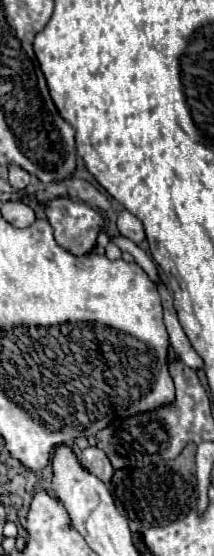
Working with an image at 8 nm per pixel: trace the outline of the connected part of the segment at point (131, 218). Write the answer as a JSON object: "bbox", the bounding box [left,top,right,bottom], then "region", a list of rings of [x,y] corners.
{"bbox":[117,211,145,243],"region":[[[121,211],[121,215],[119,215],[119,219],[117,219],[117,229],[121,231],[121,235],[123,237],[127,237],[127,239],[131,239],[133,243],[141,243],[143,239],[145,239],[145,231],[143,231],[143,223],[135,217],[135,215],[131,215],[129,211]]]}

